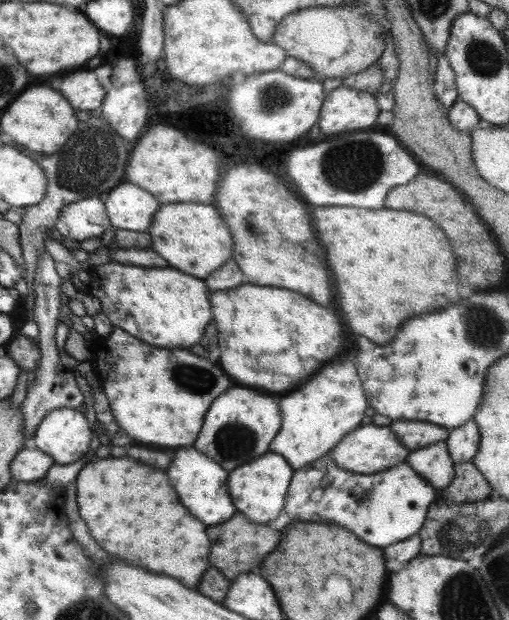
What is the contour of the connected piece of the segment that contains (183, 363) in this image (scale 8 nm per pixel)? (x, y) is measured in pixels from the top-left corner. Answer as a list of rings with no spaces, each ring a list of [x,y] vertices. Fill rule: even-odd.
[[[112,327],[106,336],[97,336],[89,344],[111,415],[131,439],[145,445],[191,445],[209,403],[229,387],[229,379],[213,363],[189,351],[145,345],[119,328]]]

